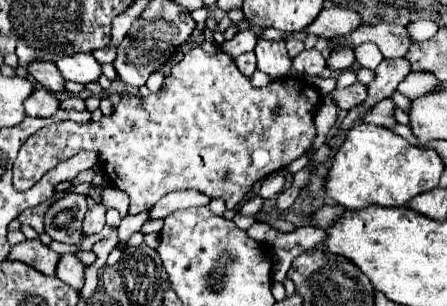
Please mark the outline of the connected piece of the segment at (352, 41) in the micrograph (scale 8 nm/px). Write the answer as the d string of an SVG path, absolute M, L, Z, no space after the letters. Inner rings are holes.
M376 23L376 25L360 25L356 31L344 35L344 39L332 39L332 43L342 43L350 49L356 49L362 43L376 43L384 55L384 59L406 57L414 39L402 25L392 23Z

